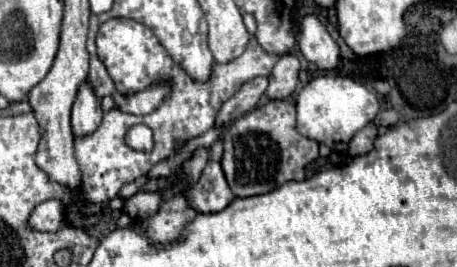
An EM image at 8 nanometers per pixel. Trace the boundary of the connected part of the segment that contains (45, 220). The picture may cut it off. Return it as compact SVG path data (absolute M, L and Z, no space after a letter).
M56 198L46 200L46 202L42 202L34 208L34 212L30 214L28 224L34 230L40 230L40 232L56 232L56 230L68 226L66 206Z

